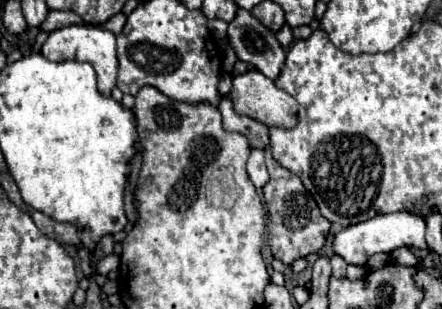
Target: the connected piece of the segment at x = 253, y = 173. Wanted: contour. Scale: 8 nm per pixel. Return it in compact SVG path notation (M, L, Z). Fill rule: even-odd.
M252 149L250 159L248 159L248 175L256 189L262 189L264 183L268 181L268 171L264 165L264 151L262 149Z

